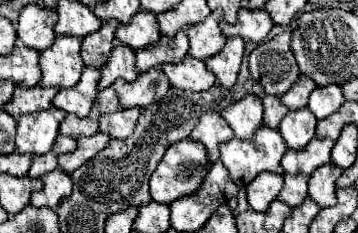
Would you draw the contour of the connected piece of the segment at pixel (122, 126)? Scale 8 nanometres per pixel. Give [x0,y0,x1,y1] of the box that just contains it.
[99,109,139,139]

